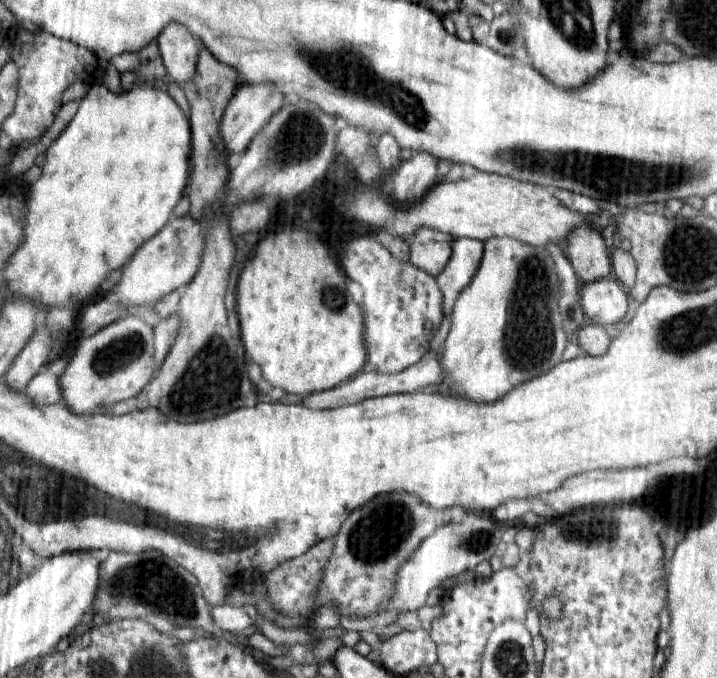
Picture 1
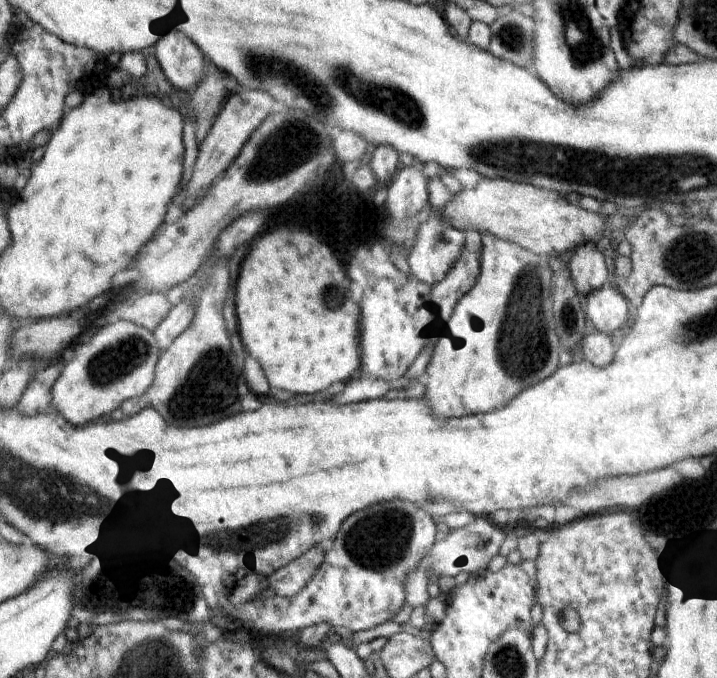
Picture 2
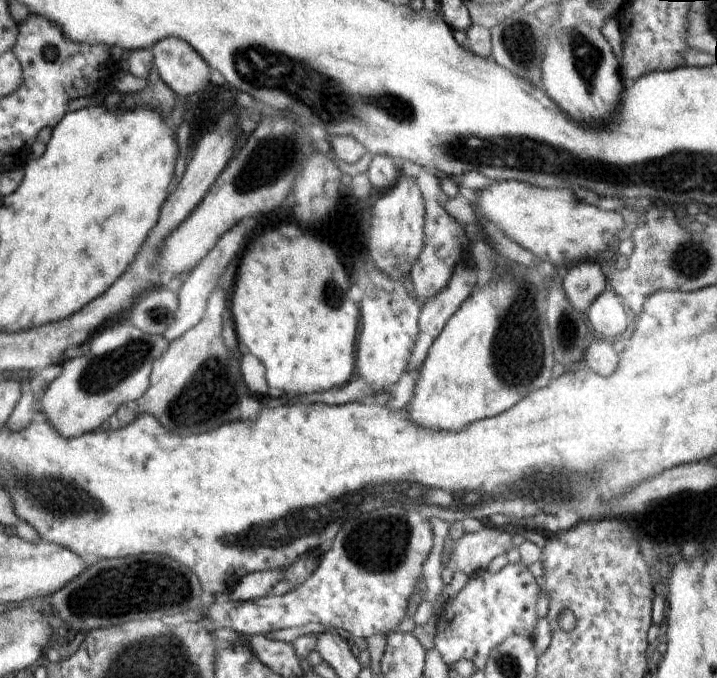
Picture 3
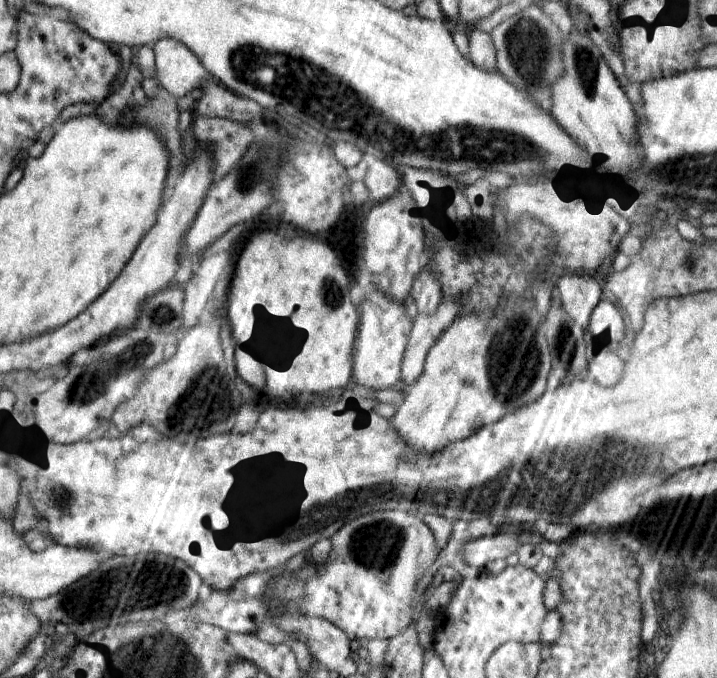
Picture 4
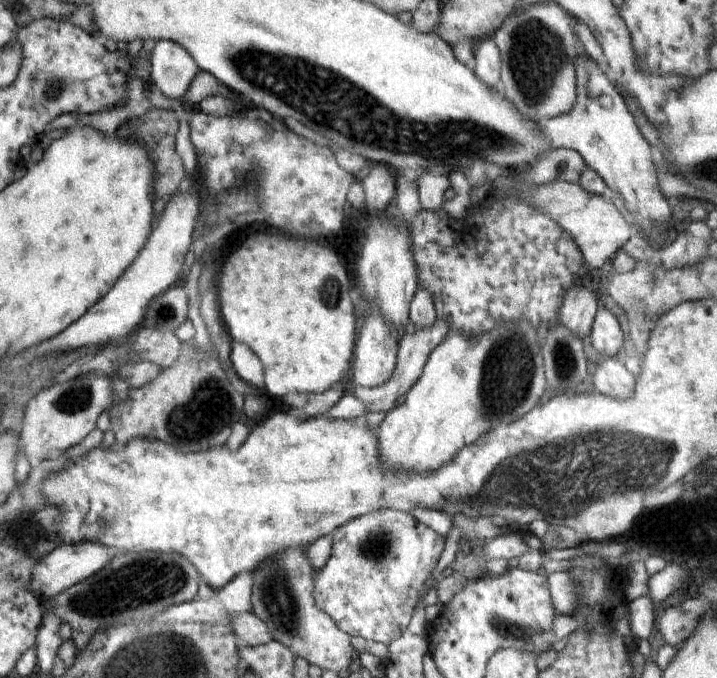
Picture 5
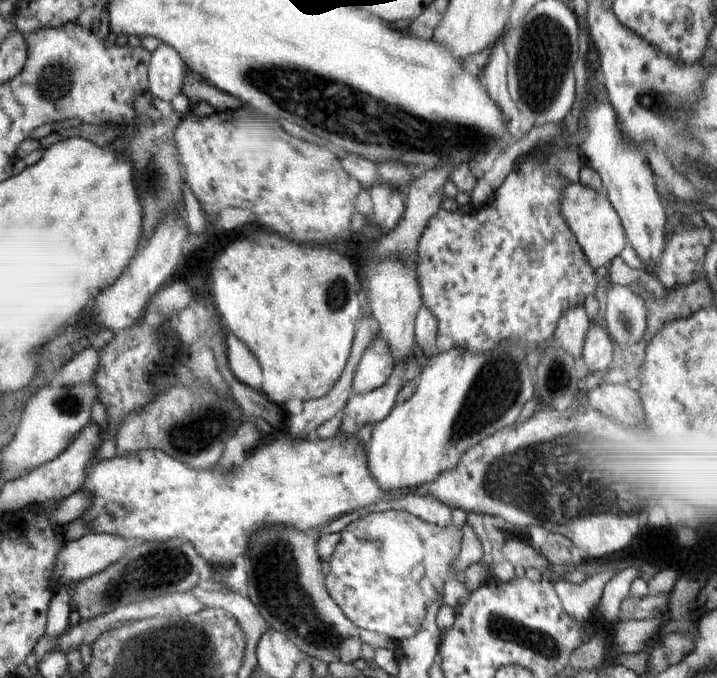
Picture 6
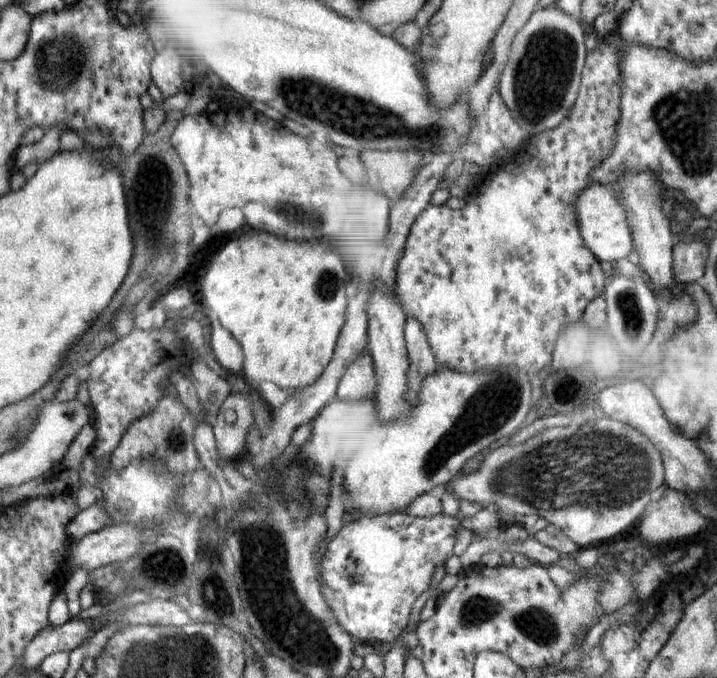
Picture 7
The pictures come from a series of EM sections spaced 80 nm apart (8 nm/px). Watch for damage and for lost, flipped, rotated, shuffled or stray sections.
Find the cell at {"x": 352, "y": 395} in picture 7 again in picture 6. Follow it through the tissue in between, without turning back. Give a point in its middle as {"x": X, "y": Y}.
{"x": 376, "y": 368}

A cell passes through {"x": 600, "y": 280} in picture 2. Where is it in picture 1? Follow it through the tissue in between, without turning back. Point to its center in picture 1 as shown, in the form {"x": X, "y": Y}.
{"x": 587, "y": 252}

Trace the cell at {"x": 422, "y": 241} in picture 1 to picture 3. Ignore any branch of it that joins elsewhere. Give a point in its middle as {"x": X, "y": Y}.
{"x": 445, "y": 239}

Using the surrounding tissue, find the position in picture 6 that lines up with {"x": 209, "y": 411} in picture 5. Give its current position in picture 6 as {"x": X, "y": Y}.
{"x": 210, "y": 416}

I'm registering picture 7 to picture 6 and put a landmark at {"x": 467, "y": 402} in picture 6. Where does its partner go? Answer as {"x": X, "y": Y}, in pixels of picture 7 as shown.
{"x": 471, "y": 411}

